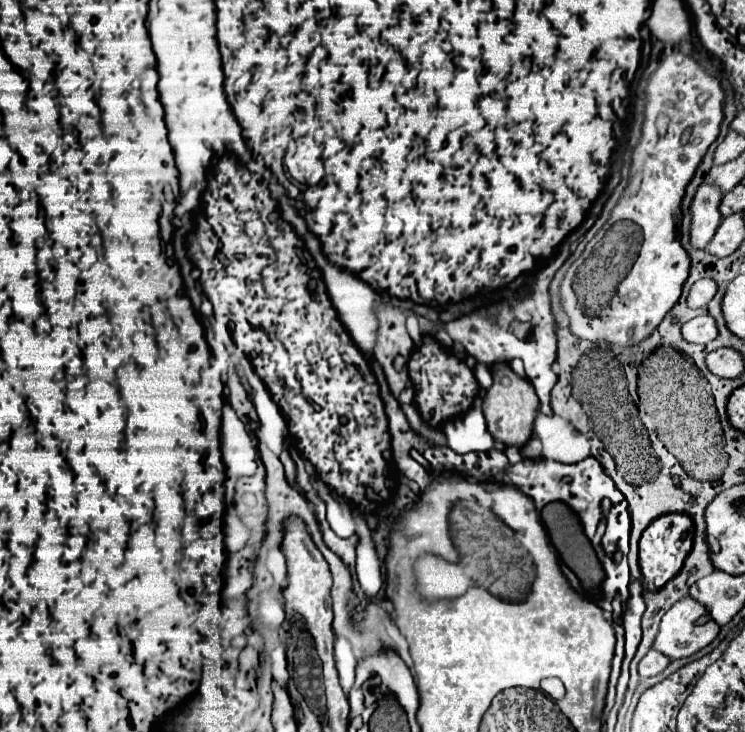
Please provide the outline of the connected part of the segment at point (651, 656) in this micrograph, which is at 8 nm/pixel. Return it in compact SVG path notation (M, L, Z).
M649 650L649 652L641 658L641 662L639 662L639 676L641 676L641 678L657 676L657 674L661 674L661 672L667 668L669 662L671 662L671 660L669 660L667 656L663 656L661 652Z

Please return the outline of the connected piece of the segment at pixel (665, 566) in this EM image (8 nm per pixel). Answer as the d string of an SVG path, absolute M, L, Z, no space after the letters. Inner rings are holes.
M665 514L653 520L639 540L639 566L645 590L663 588L683 566L683 560L691 552L693 544L693 522L685 514Z

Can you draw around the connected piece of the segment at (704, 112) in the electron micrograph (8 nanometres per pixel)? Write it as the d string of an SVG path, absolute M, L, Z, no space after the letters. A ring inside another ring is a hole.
M669 46L664 47L660 55L659 68L654 68L650 55L649 64L634 93L645 99L642 111L644 120L640 123L641 138L633 148L630 166L631 176L641 176L641 186L637 192L625 192L605 224L610 229L617 220L628 220L640 227L642 243L635 268L631 268L631 272L621 280L617 292L609 300L609 306L605 306L599 316L583 314L571 288L573 274L565 274L559 286L561 308L569 318L571 334L591 342L617 344L621 348L649 338L649 334L663 322L665 314L681 296L681 286L689 274L689 256L677 240L677 226L671 224L681 220L679 206L685 186L693 178L703 154L717 138L719 124L723 120L723 92L719 82L703 72L703 68L689 54L680 51L669 54ZM671 120L687 128L669 128ZM695 138L699 138L697 144L693 144Z

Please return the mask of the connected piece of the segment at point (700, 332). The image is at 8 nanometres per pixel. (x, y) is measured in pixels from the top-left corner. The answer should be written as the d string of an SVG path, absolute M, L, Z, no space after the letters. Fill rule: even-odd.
M697 316L683 324L681 334L691 344L707 344L717 338L717 326L711 316Z

